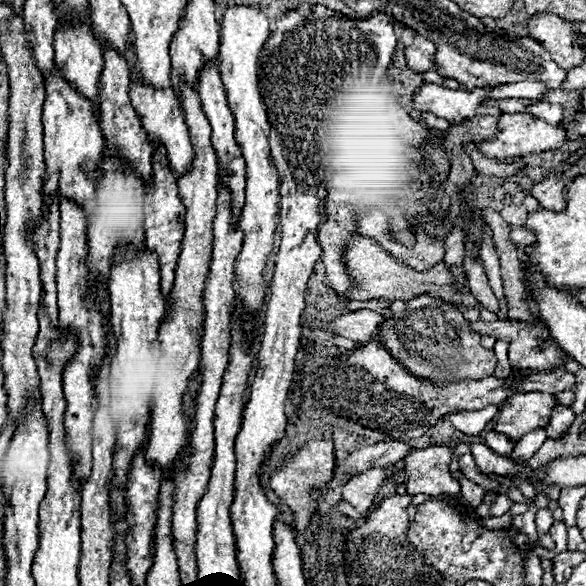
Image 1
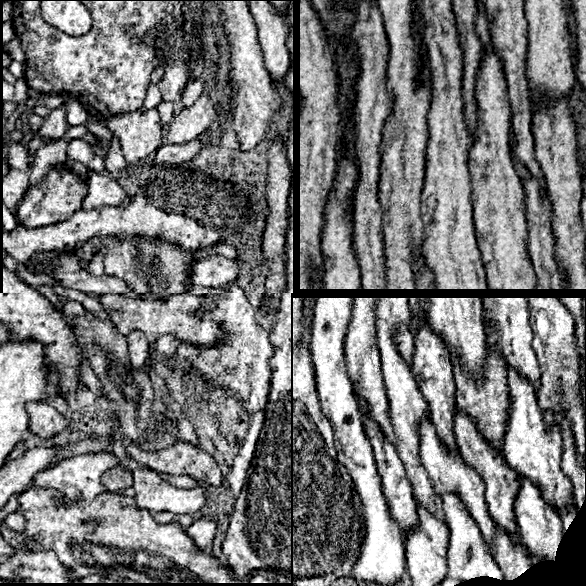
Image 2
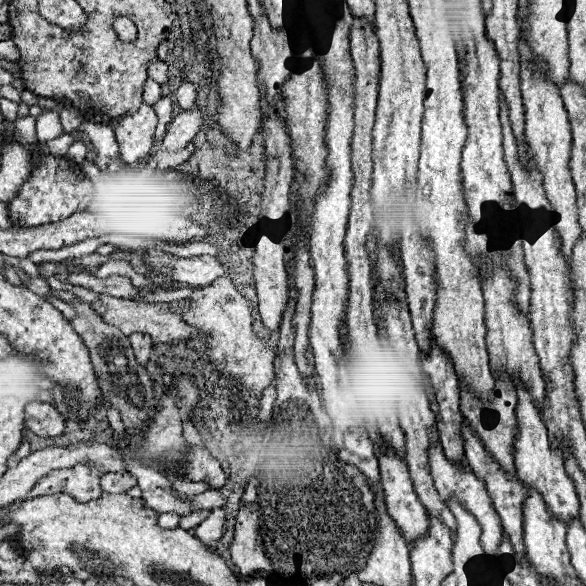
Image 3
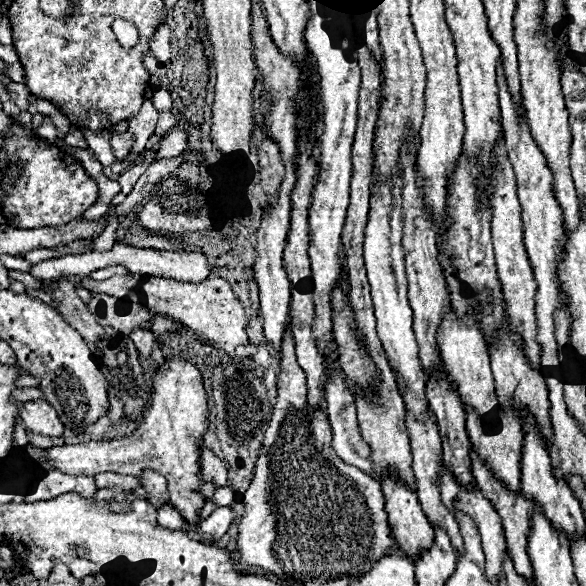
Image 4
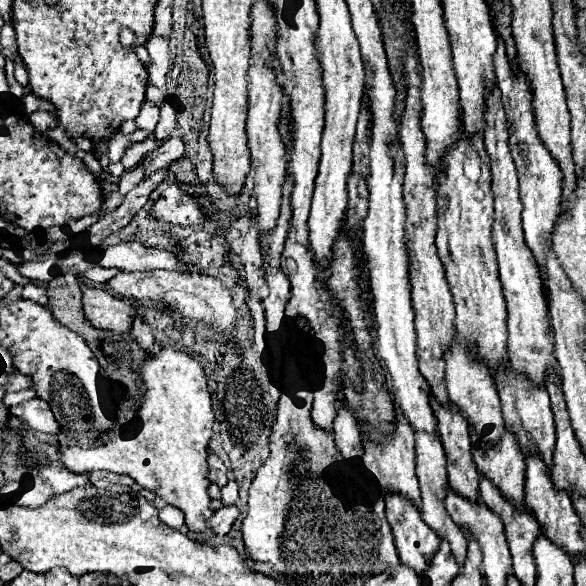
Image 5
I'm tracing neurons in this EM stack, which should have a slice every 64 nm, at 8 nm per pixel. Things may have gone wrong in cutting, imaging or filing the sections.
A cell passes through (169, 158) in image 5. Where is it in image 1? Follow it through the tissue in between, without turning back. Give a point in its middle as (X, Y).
(358, 491)

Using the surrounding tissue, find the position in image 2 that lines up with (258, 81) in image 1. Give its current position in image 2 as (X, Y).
(354, 504)

